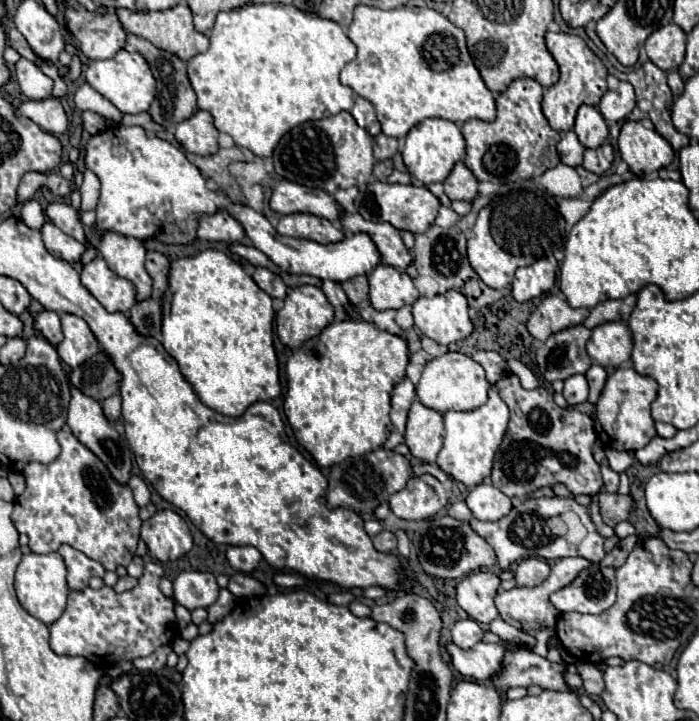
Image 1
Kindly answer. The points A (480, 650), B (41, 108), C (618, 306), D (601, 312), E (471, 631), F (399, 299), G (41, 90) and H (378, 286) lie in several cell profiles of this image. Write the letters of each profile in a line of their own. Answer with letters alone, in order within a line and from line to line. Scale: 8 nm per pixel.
A
B
C D
E
F H
G

